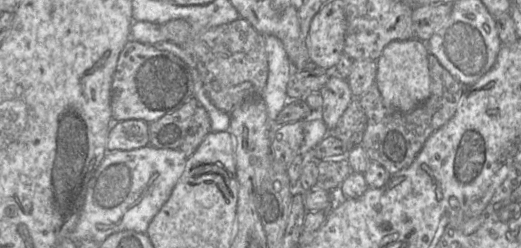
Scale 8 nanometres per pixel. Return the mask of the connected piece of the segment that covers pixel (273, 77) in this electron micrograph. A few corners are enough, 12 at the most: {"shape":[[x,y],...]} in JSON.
{"shape":[[265,36],[268,78],[261,93],[270,122],[289,101],[293,70],[282,42]]}

